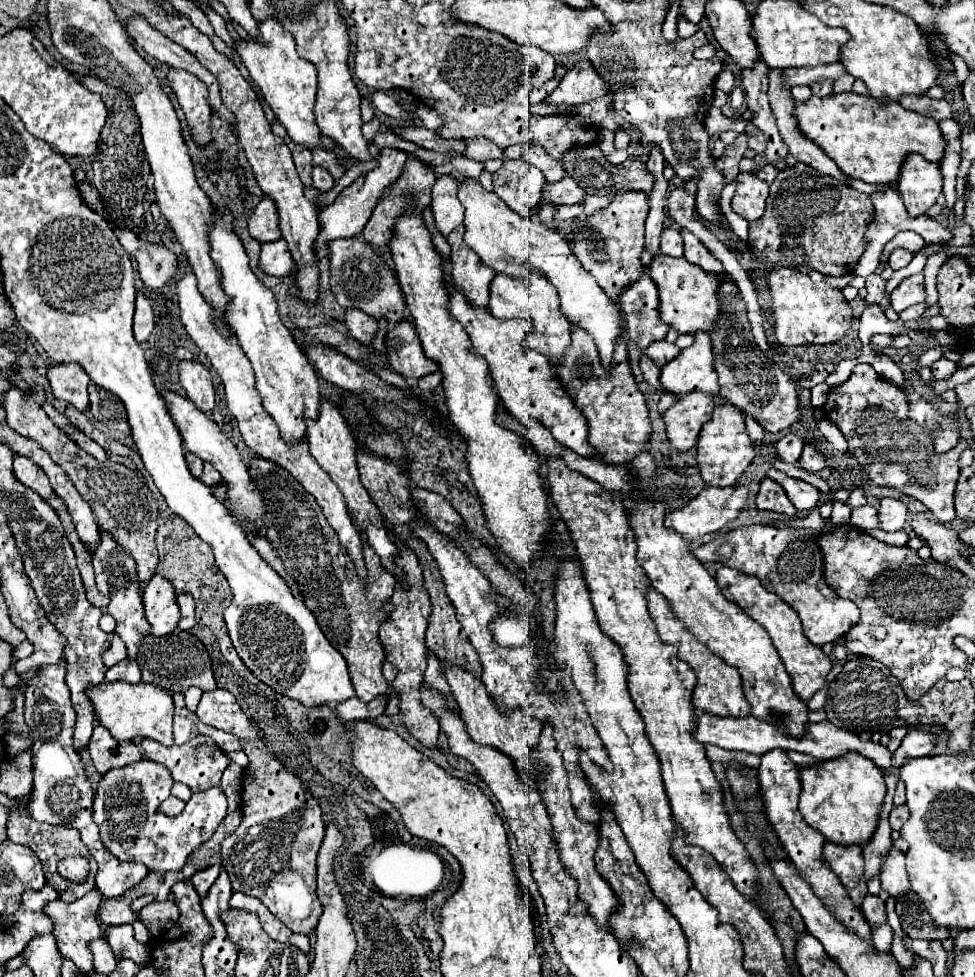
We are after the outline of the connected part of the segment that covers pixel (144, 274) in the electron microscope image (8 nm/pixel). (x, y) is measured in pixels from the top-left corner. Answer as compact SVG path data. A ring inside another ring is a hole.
M115 231L125 251L135 255L139 263L139 275L147 287L163 287L177 275L179 259L167 247L145 243L131 231Z

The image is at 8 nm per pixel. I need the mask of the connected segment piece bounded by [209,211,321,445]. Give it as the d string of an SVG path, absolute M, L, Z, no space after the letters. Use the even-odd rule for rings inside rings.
M215 211L215 223L209 231L211 241L211 259L219 265L223 273L223 291L233 297L227 309L227 321L235 329L241 349L253 365L257 389L263 397L265 411L277 421L281 437L289 443L301 443L307 435L307 419L319 417L321 393L317 383L317 373L309 359L301 353L289 329L281 323L277 315L277 301L273 293L253 275L249 267L249 257L233 231L233 215L225 211L221 215Z

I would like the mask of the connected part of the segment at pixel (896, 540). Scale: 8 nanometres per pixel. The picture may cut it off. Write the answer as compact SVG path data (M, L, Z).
M874 528L867 529L865 532L878 539L879 541L891 543L891 545L905 545L905 541L909 539L905 531L885 532L879 528Z

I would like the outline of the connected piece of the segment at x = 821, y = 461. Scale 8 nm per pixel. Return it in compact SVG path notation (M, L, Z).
M807 443L803 449L803 455L799 459L799 467L809 473L819 473L825 467L825 457L815 449L813 443Z

